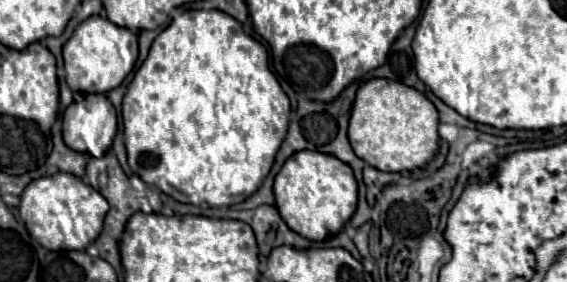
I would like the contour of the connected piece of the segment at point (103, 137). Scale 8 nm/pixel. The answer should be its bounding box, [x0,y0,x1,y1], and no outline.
[62,93,118,157]

